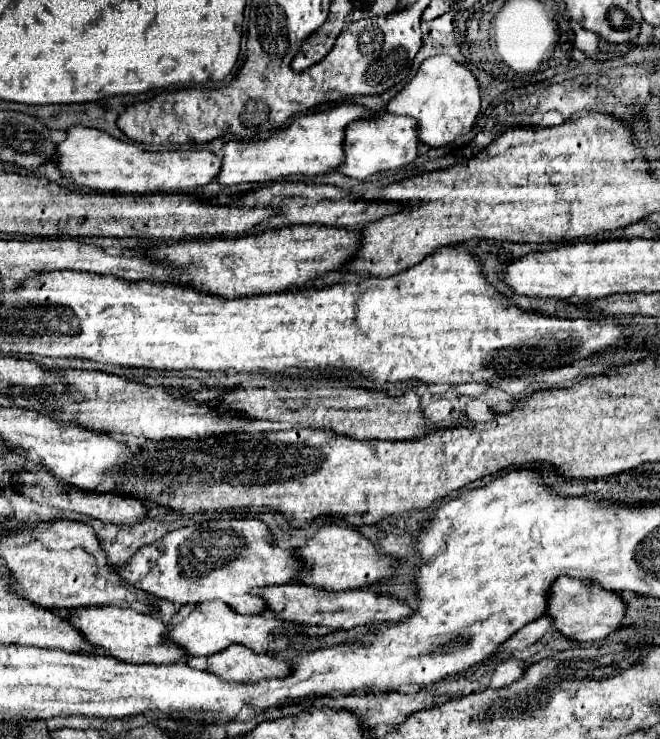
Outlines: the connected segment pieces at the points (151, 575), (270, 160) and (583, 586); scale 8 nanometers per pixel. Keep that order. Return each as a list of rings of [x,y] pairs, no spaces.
[[[233,518],[177,528],[159,542],[137,550],[119,574],[161,600],[179,604],[221,600],[239,614],[265,614],[265,602],[251,592],[261,586],[293,584],[297,570],[301,570],[301,562],[293,558],[293,548],[279,546],[263,520]]]
[[[341,104],[317,114],[305,114],[295,118],[287,128],[281,128],[265,140],[229,140],[221,148],[221,170],[217,184],[239,186],[239,184],[263,184],[285,176],[317,176],[333,172],[343,162],[343,130],[349,122],[365,118],[371,112],[363,106]]]
[[[561,576],[551,588],[547,614],[553,616],[555,628],[569,640],[601,642],[623,626],[625,602],[617,592],[605,590],[601,586],[593,586],[591,582],[581,582],[577,578]]]

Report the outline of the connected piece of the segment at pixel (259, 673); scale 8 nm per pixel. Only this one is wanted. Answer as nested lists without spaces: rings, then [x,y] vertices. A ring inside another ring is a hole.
[[[231,644],[229,648],[209,656],[207,670],[227,682],[239,684],[285,678],[291,674],[291,666],[287,662],[279,662],[271,654],[255,654],[241,644]]]

